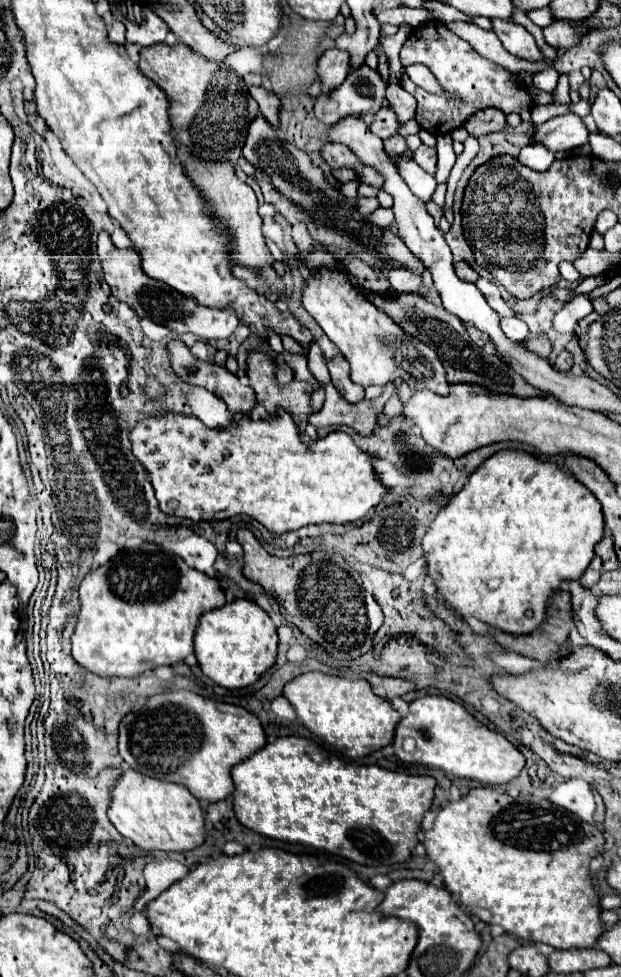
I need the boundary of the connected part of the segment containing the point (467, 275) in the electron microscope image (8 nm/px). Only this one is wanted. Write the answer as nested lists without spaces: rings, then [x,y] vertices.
[[[456,262],[454,270],[456,270],[456,276],[464,282],[476,282],[478,280],[478,274],[466,262]]]

